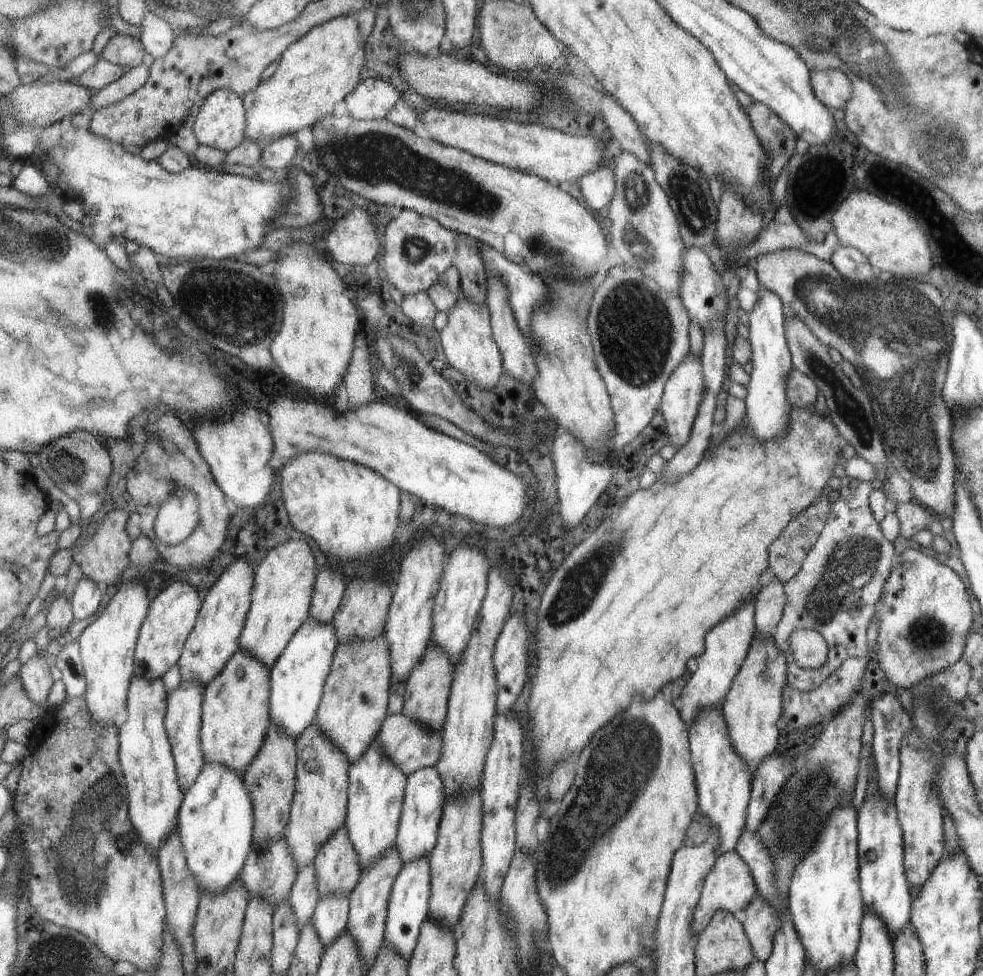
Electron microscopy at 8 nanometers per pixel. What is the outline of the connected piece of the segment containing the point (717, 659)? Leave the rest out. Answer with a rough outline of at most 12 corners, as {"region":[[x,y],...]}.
{"region":[[754,602],[706,636],[682,689],[686,725],[725,702],[756,635]]}

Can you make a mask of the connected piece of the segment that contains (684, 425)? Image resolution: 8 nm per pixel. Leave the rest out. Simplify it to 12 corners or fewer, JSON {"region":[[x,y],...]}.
{"region":[[689,352],[661,404],[669,444],[689,442],[705,402],[702,354]]}

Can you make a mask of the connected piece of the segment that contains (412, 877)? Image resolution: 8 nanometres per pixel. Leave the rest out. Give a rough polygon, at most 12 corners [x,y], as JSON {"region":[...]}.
{"region":[[430,854],[405,862],[385,942],[409,960],[432,898]]}

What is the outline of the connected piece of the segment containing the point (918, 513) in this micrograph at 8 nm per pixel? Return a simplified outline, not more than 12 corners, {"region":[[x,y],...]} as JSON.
{"region":[[900,501],[900,533],[914,538],[937,517],[926,507]]}

